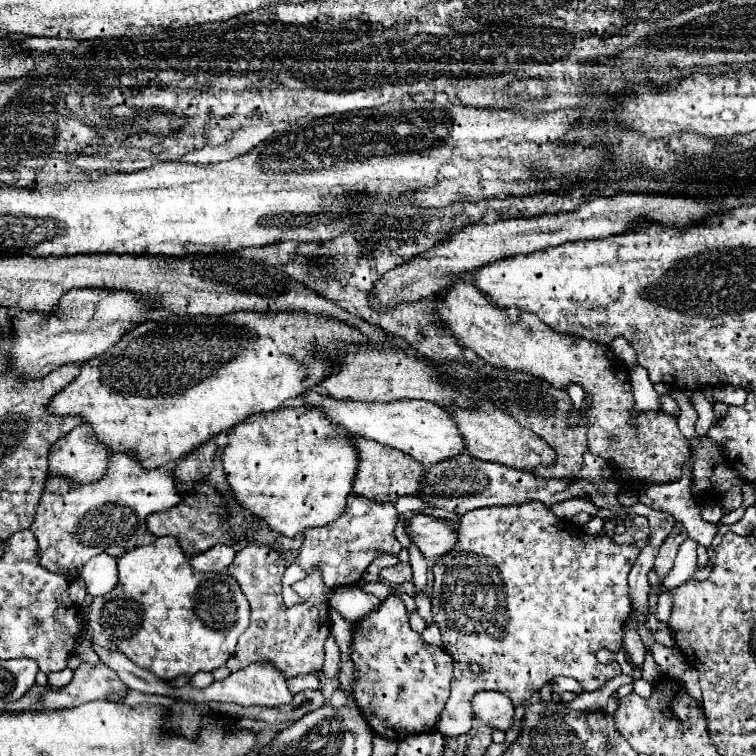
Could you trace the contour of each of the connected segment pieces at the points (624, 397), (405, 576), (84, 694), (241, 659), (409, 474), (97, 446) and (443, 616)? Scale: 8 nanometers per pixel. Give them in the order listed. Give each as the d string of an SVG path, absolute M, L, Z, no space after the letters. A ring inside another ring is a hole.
M463 278L445 292L445 298L437 306L437 314L463 348L471 348L493 368L529 372L563 390L569 384L583 386L585 396L591 398L591 404L581 408L589 422L589 452L601 456L615 470L615 476L625 474L625 480L647 484L667 484L681 478L683 466L691 460L691 450L687 438L679 432L675 416L665 412L641 412L633 420L631 412L635 400L629 370L613 356L607 344L555 332L531 312L521 312L519 320L513 322L503 308L497 308L489 296L481 294Z
M395 564L393 568L383 568L379 572L379 578L393 584L393 586L399 586L403 582L411 582L411 564Z
M81 664L73 680L59 690L47 690L41 696L41 710L73 708L91 700L121 700L127 686L105 664Z
M247 544L243 546L233 564L229 566L227 574L233 576L245 592L251 608L253 618L249 628L239 636L235 654L227 660L227 668L231 672L245 668L253 662L269 662L275 664L285 678L293 678L299 674L319 672L323 666L323 644L329 636L329 606L327 606L327 590L319 572L313 570L301 582L297 582L297 594L303 598L303 604L287 608L281 596L281 578L285 572L285 562L277 550L261 544Z
M355 438L357 452L359 452L359 470L353 482L353 494L365 496L369 500L377 502L397 502L397 498L405 494L419 494L421 492L421 480L427 474L421 462L413 460L411 456L403 454L401 450L383 446L379 442L367 440L367 438Z
M81 424L55 442L49 454L49 474L61 474L75 484L97 480L109 466L109 448L97 442L93 428Z
M527 502L527 504L517 504L517 506L493 506L493 508L479 508L473 512L467 512L461 518L461 528L459 528L459 542L455 544L455 548L441 556L435 566L433 566L433 596L431 596L431 612L433 612L433 620L441 630L443 636L443 646L445 652L449 652L449 656L453 658L455 664L455 674L451 680L451 696L439 716L437 722L437 730L445 736L445 738L455 738L461 734L467 734L473 726L473 706L471 700L477 692L481 690L497 690L503 692L511 698L511 702L515 706L519 706L521 702L529 700L535 692L539 692L543 688L543 684L551 682L557 676L569 676L575 678L585 692L595 692L599 690L607 680L615 678L617 674L621 674L621 666L613 660L607 664L597 662L597 652L601 648L609 650L609 652L617 652L621 648L621 634L623 634L623 626L629 618L631 612L631 598L629 598L629 586L627 586L627 574L633 566L633 562L639 556L639 548L635 544L631 546L617 546L609 536L589 536L581 526L569 522L569 520L561 520L557 518L545 504L541 502Z

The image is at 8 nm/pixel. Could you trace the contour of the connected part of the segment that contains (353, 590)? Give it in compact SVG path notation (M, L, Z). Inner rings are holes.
M345 586L345 588L337 588L331 594L329 604L333 610L341 612L343 618L357 624L357 620L361 620L361 616L367 616L369 612L373 612L373 608L377 608L377 604L381 604L381 600L375 598L373 594L363 592L359 586Z

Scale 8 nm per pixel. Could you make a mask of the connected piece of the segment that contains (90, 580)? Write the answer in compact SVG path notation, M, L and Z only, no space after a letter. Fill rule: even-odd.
M109 554L93 556L79 574L85 580L87 594L91 596L105 596L117 584L117 560Z

